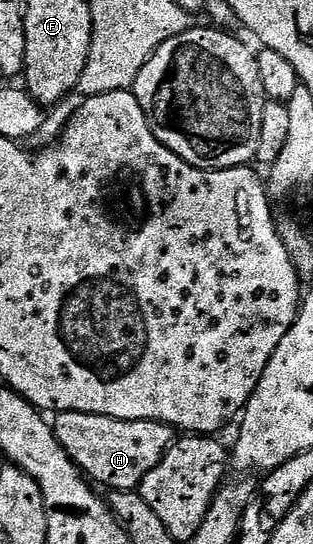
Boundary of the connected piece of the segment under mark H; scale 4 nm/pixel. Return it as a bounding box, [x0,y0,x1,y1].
[53,411,177,492]

